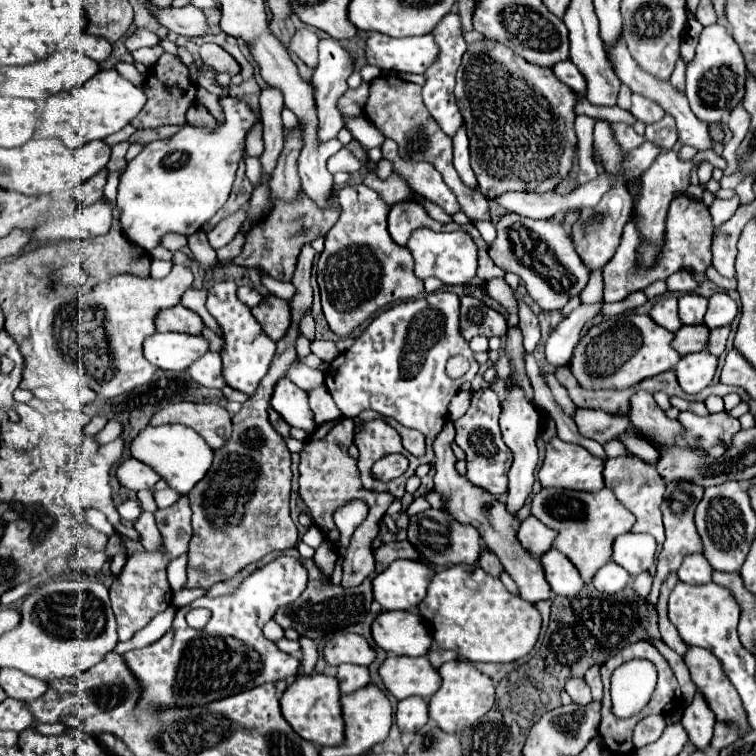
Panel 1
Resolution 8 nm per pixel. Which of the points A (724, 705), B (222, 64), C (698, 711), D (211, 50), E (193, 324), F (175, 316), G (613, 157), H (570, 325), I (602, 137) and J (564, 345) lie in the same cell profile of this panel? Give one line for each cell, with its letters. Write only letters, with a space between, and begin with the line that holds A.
A
B D
C
E F
G I
H J

